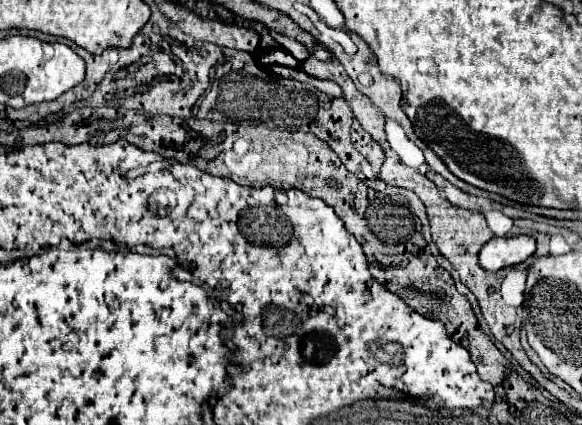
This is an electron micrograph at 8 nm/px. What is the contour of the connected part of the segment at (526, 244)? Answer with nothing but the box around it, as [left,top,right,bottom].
[478,236,536,272]

